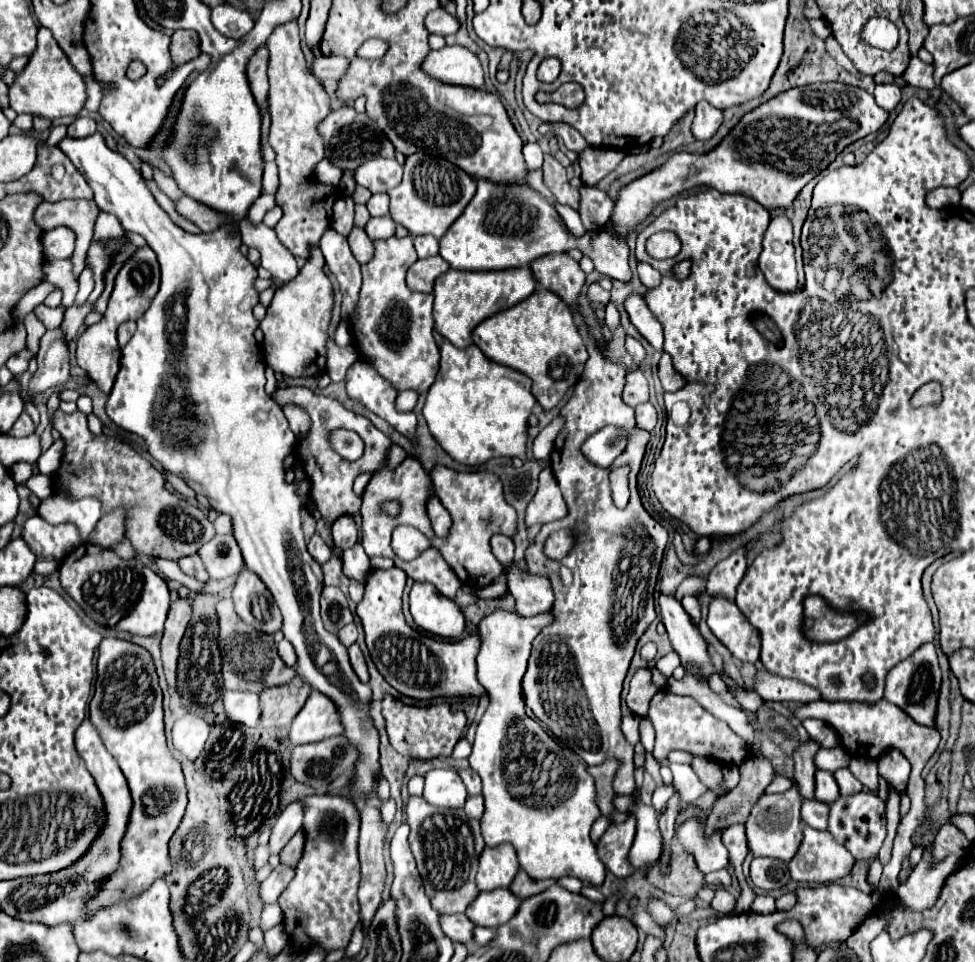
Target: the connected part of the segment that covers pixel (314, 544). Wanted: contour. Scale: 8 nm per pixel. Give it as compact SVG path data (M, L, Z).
M314 534L314 536L312 536L312 542L308 544L308 552L310 552L310 554L316 558L316 562L320 562L320 564L324 564L324 562L330 558L330 554L332 554L330 546L322 540L320 534Z

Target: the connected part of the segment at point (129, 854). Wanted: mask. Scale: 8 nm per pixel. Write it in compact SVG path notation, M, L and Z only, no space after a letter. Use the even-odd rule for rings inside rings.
M112 636L102 640L98 650L98 676L90 702L90 720L100 730L106 750L118 760L128 780L134 806L126 834L120 842L120 864L88 900L84 910L86 916L142 894L154 880L166 878L172 872L168 842L180 826L188 804L182 766L166 746L162 690L148 650Z

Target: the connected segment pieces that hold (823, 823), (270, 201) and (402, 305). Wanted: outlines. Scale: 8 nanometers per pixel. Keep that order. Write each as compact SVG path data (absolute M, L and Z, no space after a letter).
M804 802L802 820L816 830L828 830L828 812L830 808L822 802Z
M262 194L262 196L250 206L250 210L248 210L248 216L250 216L252 224L262 222L264 214L266 214L268 210L272 210L274 204L276 204L276 202L274 202L274 196L272 196L272 194Z
M412 236L376 240L374 258L362 266L362 290L360 308L352 322L356 336L356 350L362 356L372 358L374 368L384 374L396 386L396 390L418 390L424 392L432 386L440 350L434 342L434 320L432 320L432 294L416 294L406 286L406 272L418 260L412 244Z

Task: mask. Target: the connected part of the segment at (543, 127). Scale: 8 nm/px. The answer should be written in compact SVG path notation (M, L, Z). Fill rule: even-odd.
M540 124L538 132L542 135L546 135L548 132L554 132L556 136L560 136L560 138L564 140L564 146L566 146L568 150L576 152L576 154L582 154L582 152L588 148L588 142L584 140L584 136L582 136L578 130L570 128L568 124L564 124L564 126L548 126L548 124Z

